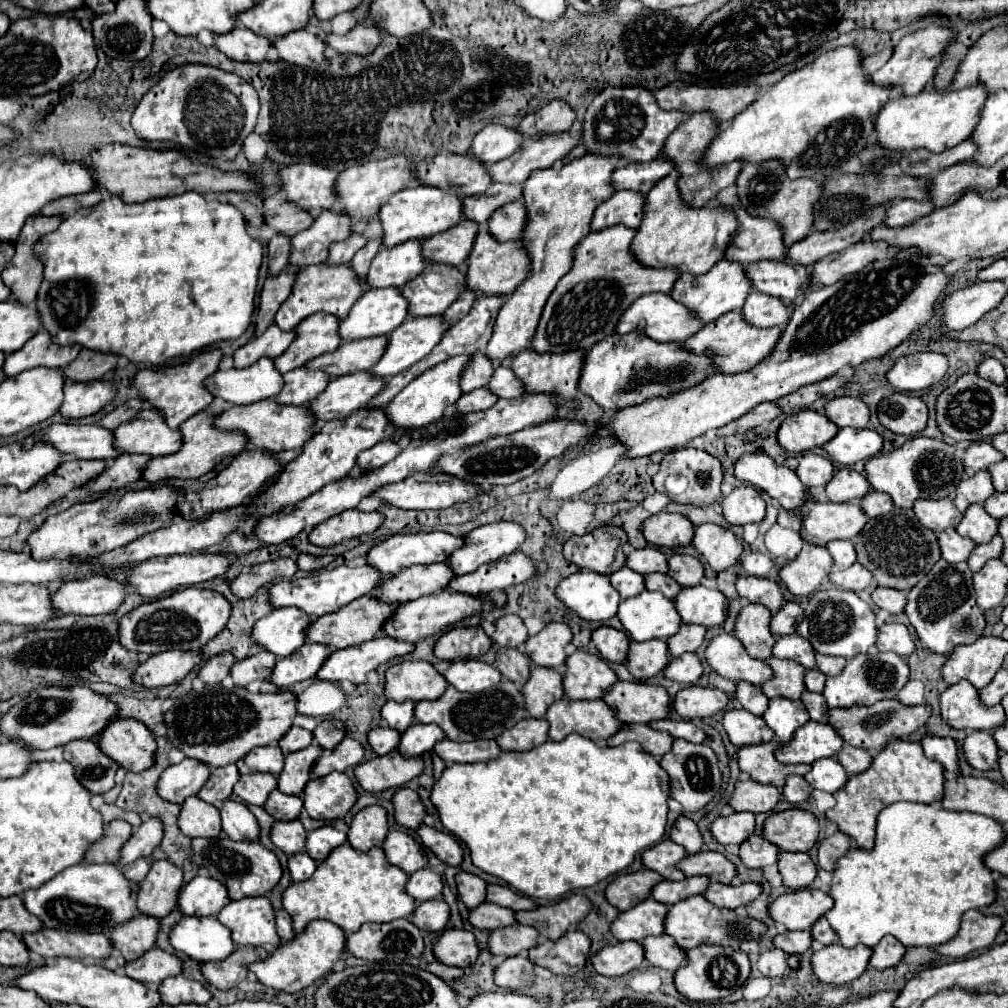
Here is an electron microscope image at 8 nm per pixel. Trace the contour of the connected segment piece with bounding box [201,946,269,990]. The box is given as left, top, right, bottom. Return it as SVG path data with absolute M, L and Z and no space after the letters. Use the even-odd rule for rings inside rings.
M239 946L229 958L221 962L207 962L201 964L203 976L219 990L229 990L235 988L241 980L247 978L249 964L257 960L265 960L269 952L265 948L257 946Z

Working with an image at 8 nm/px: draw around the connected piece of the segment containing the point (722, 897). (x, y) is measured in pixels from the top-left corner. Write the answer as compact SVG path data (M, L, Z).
M711 882L705 898L713 902L719 908L739 908L751 904L759 894L761 894L761 884L755 882L743 882L743 884L721 884L721 882Z

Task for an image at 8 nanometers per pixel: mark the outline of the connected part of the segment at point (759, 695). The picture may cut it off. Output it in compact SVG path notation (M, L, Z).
M739 682L737 686L737 700L741 702L741 706L749 712L753 712L755 716L763 716L769 704L769 698L763 694L761 686L753 686L749 682Z

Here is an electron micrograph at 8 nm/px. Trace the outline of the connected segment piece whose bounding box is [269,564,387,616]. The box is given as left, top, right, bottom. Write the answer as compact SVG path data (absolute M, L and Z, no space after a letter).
M363 564L357 568L351 566L337 566L333 570L321 570L315 572L307 578L295 578L295 580L283 580L279 584L275 584L271 588L271 602L281 608L281 606L297 606L301 610L305 610L311 616L323 616L323 614L331 614L331 610L339 610L343 606L347 606L349 602L371 594L373 590L377 590L383 582L383 578L387 578L385 574L381 574L377 568Z

